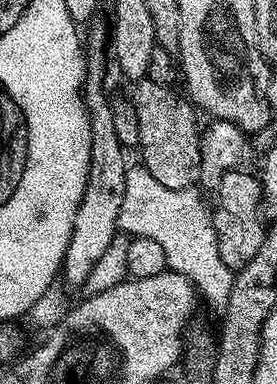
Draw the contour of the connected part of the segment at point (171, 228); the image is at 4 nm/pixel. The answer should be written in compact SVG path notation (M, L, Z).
M143 164L129 165L118 228L125 235L158 243L165 253L168 269L190 279L203 305L205 302L216 314L223 314L229 303L235 271L227 268L219 255L210 208L199 190L196 186L164 188Z

